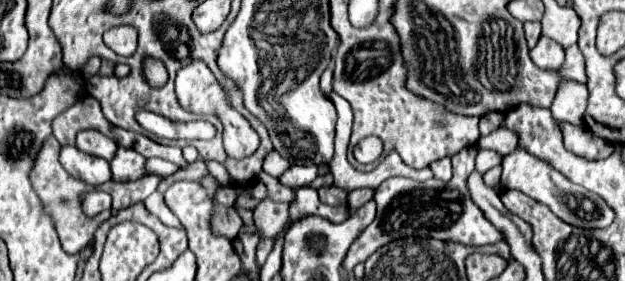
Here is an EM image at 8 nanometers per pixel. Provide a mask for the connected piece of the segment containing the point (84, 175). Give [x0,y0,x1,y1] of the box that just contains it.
[60,146,112,186]

